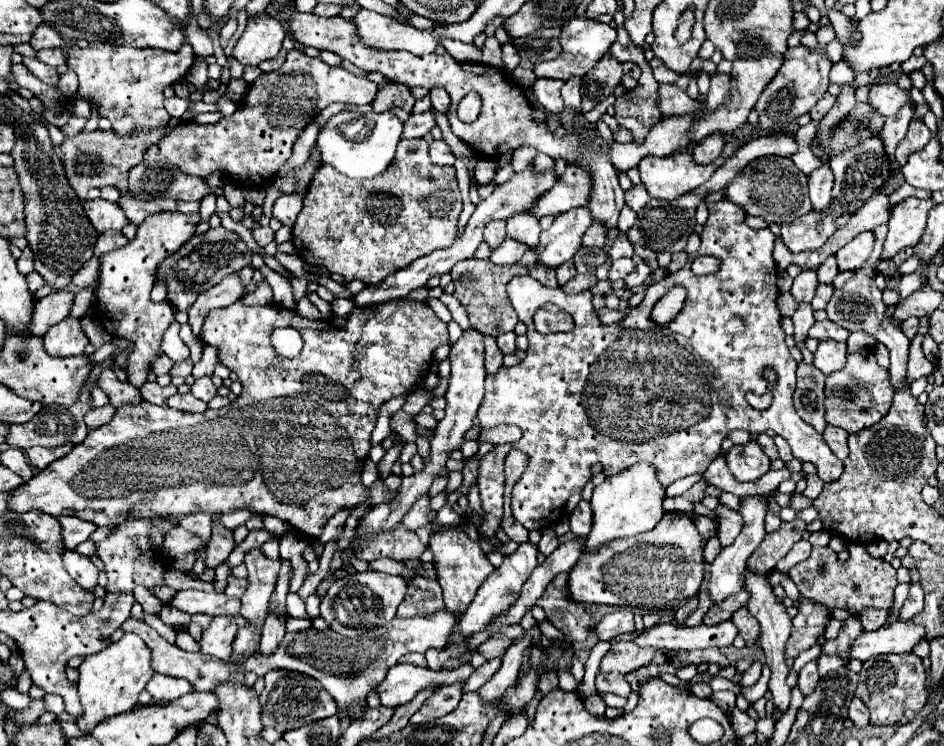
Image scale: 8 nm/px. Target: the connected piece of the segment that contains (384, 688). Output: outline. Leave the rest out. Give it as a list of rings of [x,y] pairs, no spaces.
[[[395,664],[393,668],[389,668],[385,680],[381,682],[381,686],[375,688],[375,692],[379,694],[379,700],[383,706],[395,708],[397,704],[405,704],[409,702],[415,692],[429,688],[429,686],[443,686],[443,684],[453,684],[457,680],[467,680],[473,674],[473,666],[471,664],[463,664],[461,668],[453,670],[453,672],[435,672],[431,668],[419,668],[419,666],[411,666],[411,664]]]

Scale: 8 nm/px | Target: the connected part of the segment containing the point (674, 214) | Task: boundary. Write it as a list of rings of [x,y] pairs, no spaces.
[[[685,194],[677,200],[649,200],[649,204],[645,204],[645,208],[641,212],[637,212],[637,220],[633,224],[633,228],[627,232],[627,238],[631,244],[645,244],[647,248],[651,248],[653,252],[681,252],[687,244],[687,238],[693,234],[695,228],[695,208],[697,204],[705,198],[705,194]]]

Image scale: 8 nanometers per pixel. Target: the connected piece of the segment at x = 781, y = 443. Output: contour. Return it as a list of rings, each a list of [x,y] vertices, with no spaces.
[[[775,436],[775,438],[773,438],[773,442],[775,442],[775,446],[777,446],[777,450],[779,450],[779,458],[781,458],[783,462],[793,460],[791,448],[789,448],[789,444],[787,444],[787,442],[785,442],[781,436]]]

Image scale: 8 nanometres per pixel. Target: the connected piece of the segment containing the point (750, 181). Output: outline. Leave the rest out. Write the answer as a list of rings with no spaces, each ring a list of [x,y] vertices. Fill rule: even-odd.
[[[781,156],[759,158],[743,168],[727,186],[727,200],[741,206],[749,216],[761,216],[775,224],[793,222],[813,208],[807,192],[807,176],[793,164],[791,158]]]

